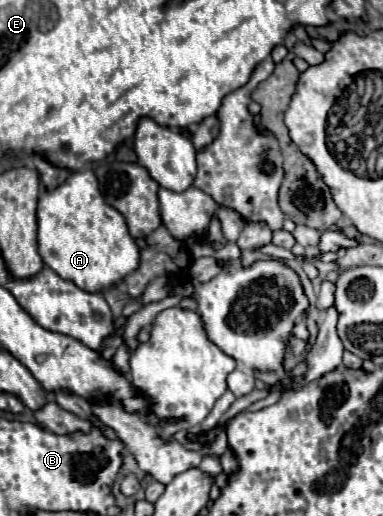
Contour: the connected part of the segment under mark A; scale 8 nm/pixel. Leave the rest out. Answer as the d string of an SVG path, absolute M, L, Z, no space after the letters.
M92 169L70 173L60 187L40 193L38 251L50 269L88 293L100 293L122 283L140 263L140 249L130 237L126 221L102 199Z

